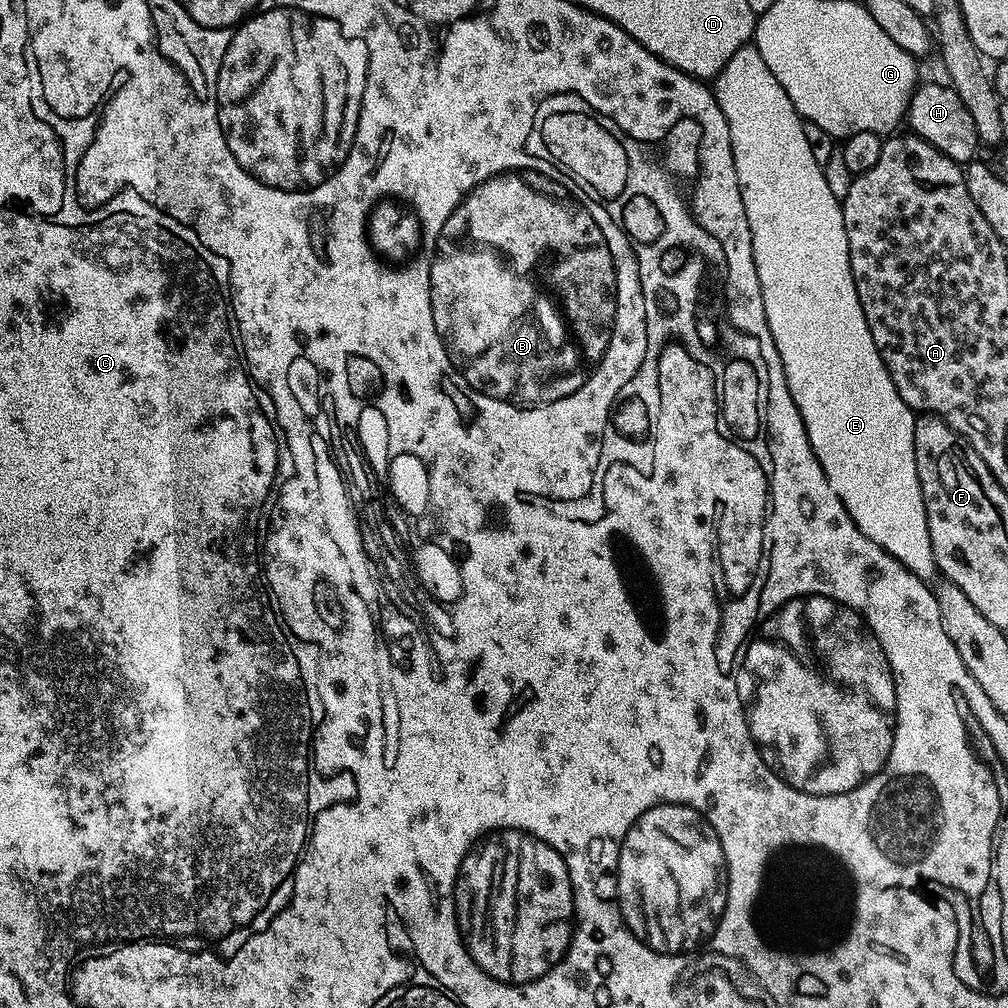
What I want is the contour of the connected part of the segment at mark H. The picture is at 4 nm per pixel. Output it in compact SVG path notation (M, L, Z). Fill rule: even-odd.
M921 83L916 91L912 93L912 102L908 106L906 124L911 135L919 136L926 141L934 150L938 150L946 158L954 163L967 166L977 159L976 156L982 151L982 143L979 138L978 129L970 111L966 108L962 98L955 89L947 83L924 84Z

